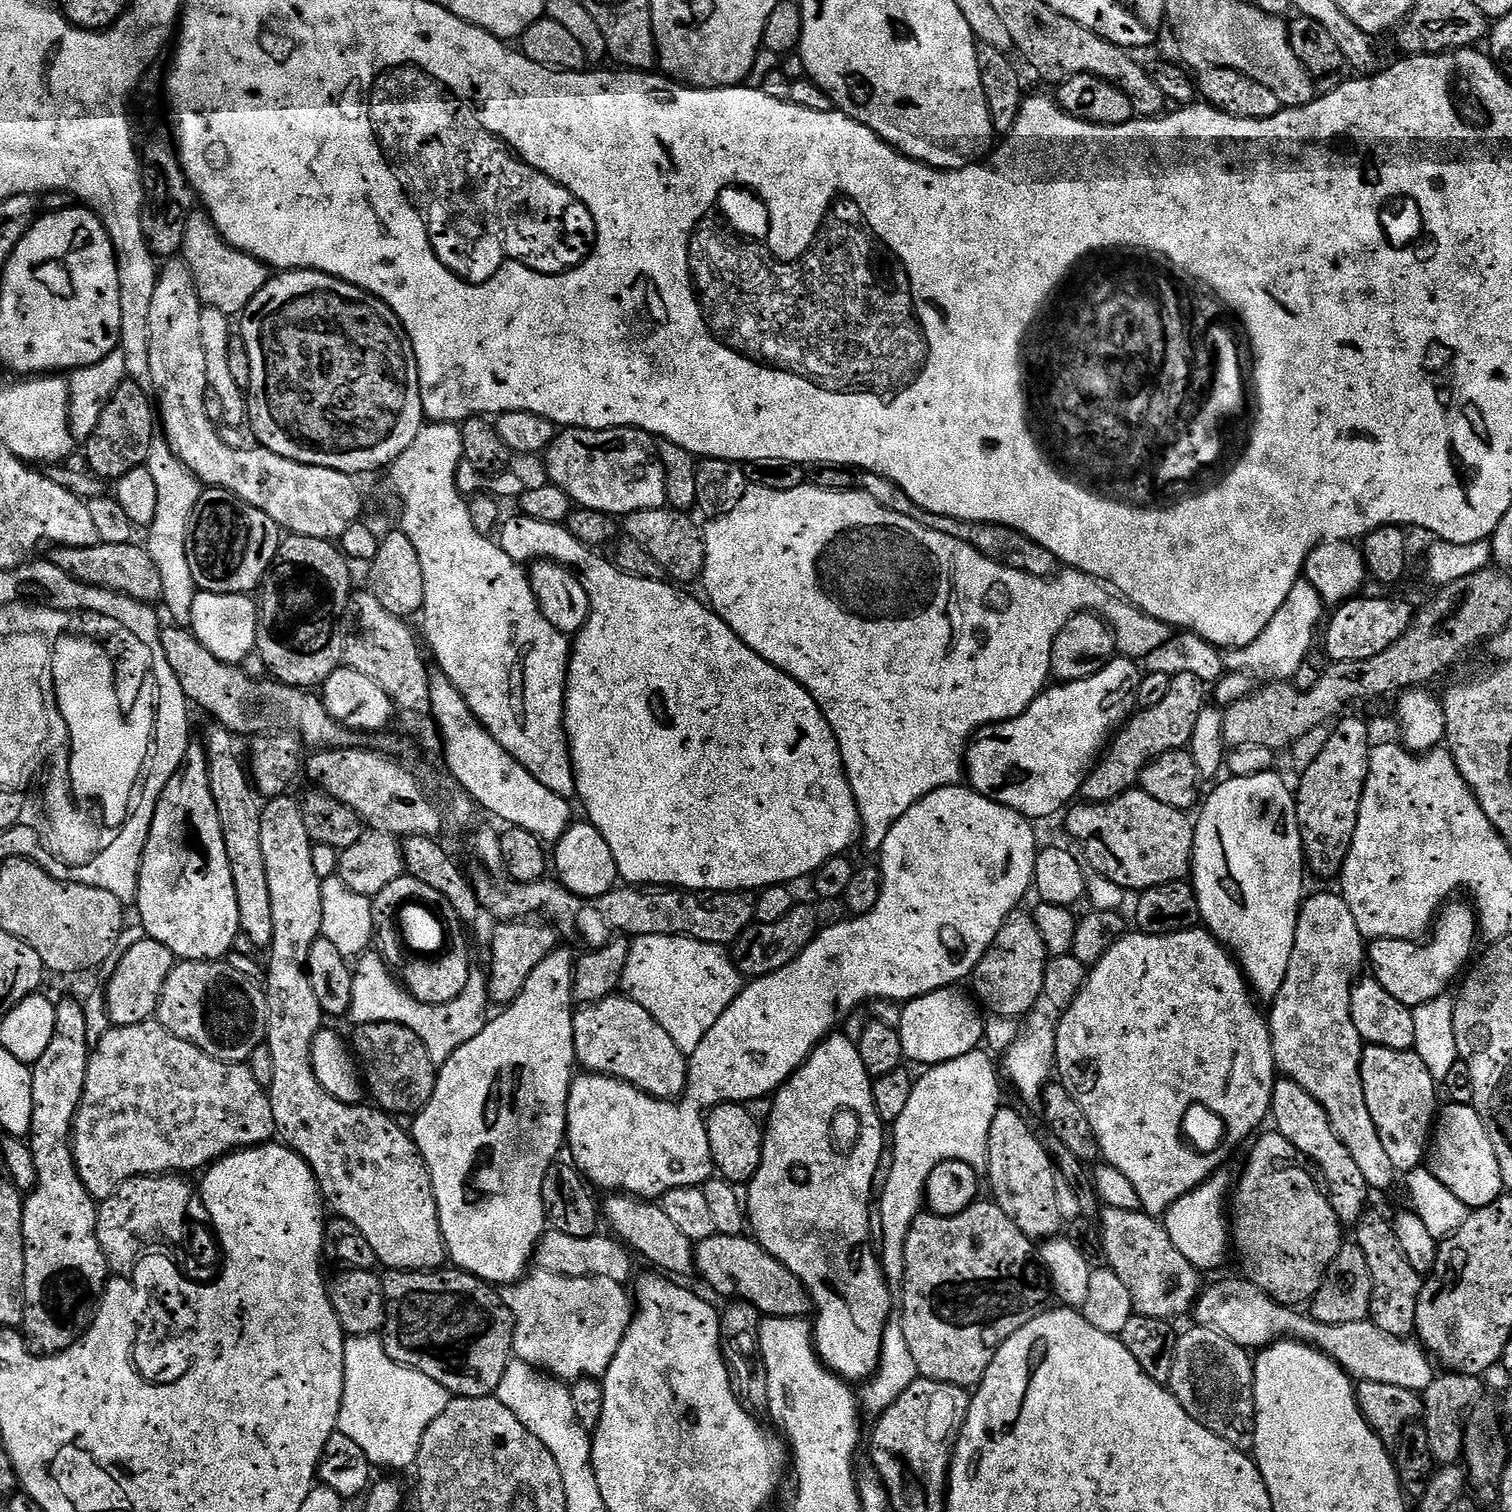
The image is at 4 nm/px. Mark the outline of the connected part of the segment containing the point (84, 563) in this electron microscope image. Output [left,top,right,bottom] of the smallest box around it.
[46,543,162,604]

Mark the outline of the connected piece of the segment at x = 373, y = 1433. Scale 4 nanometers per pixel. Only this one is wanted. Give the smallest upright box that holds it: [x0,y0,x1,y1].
[337,1336,450,1468]

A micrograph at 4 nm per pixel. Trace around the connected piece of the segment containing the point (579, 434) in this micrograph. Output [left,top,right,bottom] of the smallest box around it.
[543,428,667,518]

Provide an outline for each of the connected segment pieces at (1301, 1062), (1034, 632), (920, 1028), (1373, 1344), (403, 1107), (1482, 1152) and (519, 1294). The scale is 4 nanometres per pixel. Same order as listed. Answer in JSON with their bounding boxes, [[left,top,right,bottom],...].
[[1267,892,1398,1189],[702,486,1174,850],[897,988,985,1068],[1194,1278,1434,1394],[350,1022,438,1113],[1426,1103,1505,1210],[499,1270,634,1382]]

